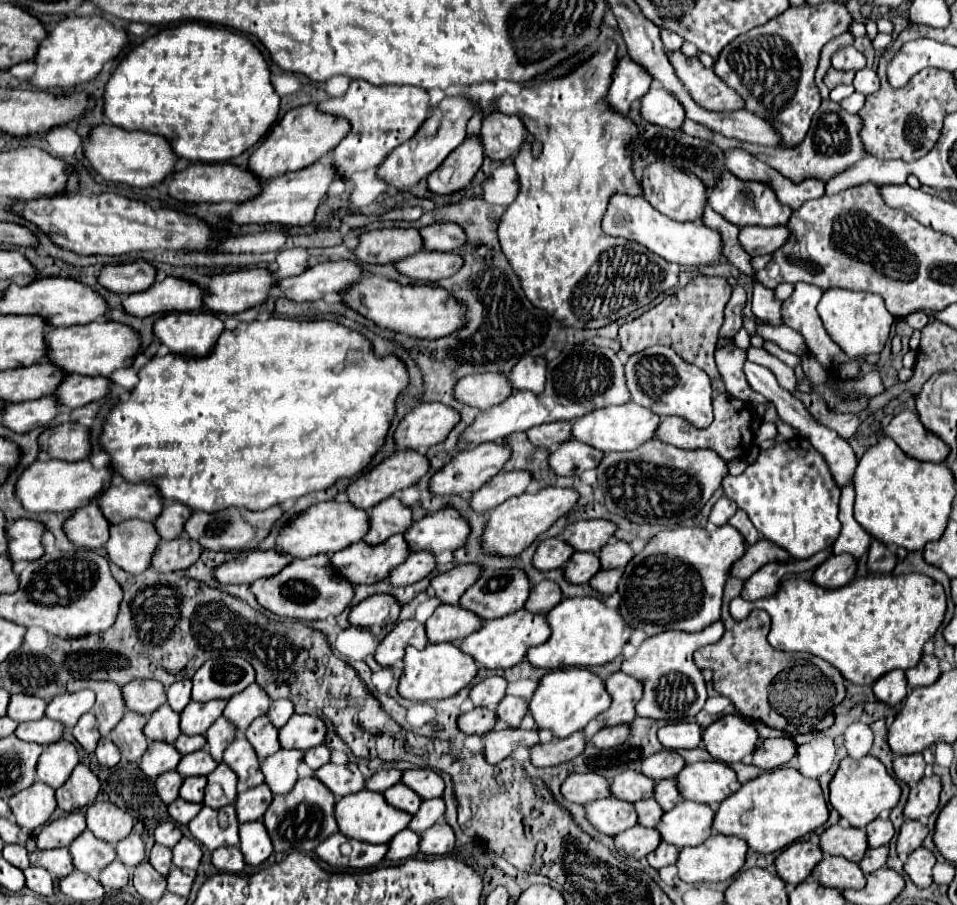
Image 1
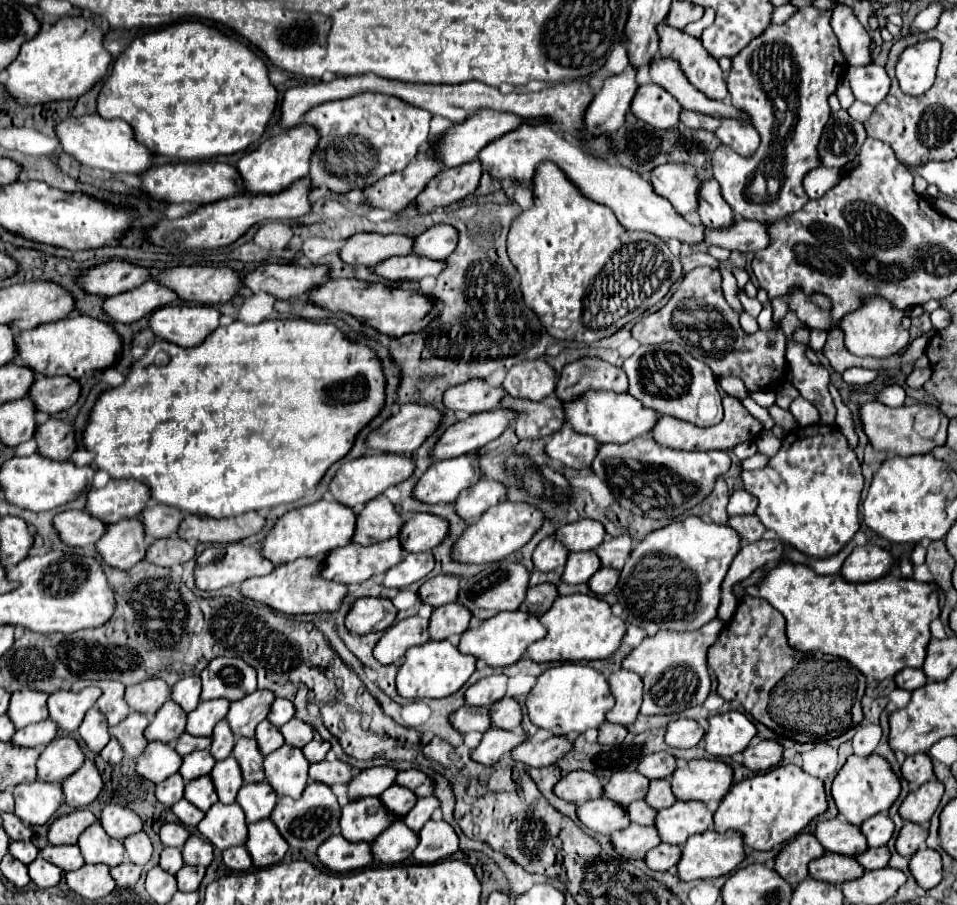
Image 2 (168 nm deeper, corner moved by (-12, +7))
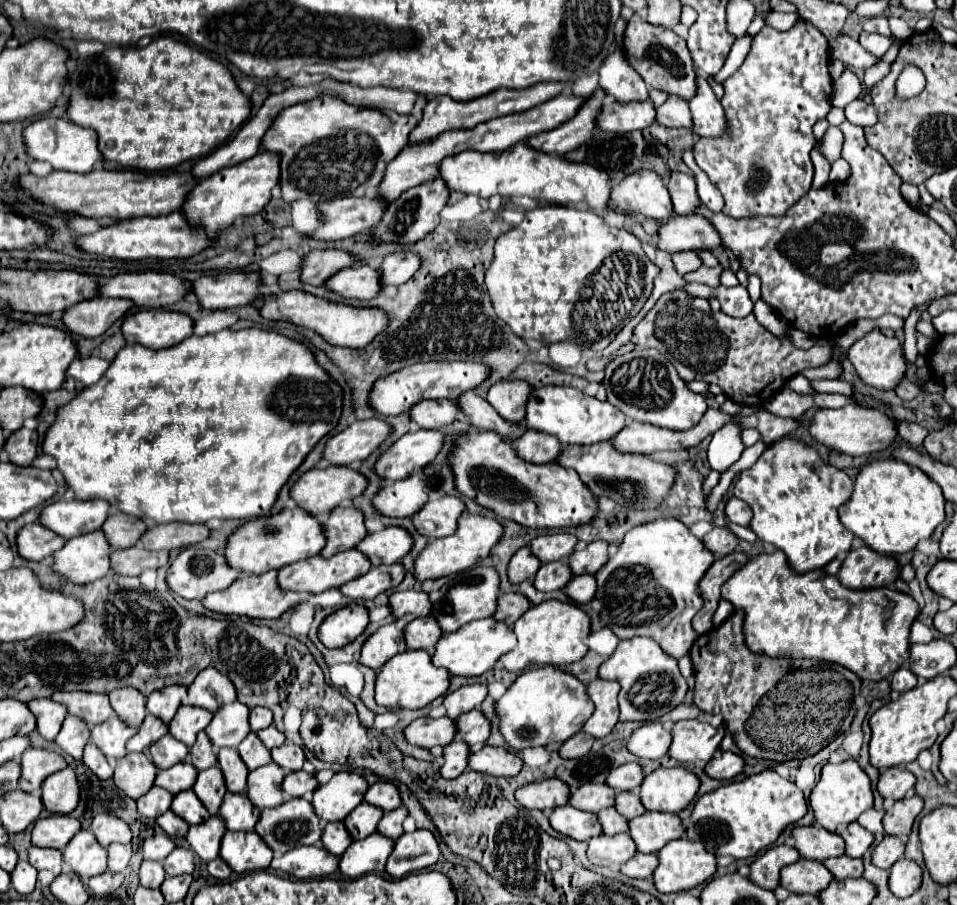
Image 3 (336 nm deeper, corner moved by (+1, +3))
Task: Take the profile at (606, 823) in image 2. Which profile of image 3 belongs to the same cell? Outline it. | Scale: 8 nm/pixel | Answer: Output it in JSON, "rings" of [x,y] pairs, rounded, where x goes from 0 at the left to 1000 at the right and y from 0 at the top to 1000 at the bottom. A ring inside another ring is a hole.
{"rings":[[[596,888],[581,893],[575,899],[575,910],[587,924],[594,924],[600,928],[617,928],[629,919],[629,913],[625,913],[623,899],[608,897]]]}

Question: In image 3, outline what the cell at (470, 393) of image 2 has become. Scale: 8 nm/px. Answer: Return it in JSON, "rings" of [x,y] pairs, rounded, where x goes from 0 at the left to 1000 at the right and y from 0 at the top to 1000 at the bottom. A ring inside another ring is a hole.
{"rings":[[[441,442],[428,453],[428,462],[439,471],[439,473],[464,473],[474,466],[479,460],[479,446],[472,442]]]}

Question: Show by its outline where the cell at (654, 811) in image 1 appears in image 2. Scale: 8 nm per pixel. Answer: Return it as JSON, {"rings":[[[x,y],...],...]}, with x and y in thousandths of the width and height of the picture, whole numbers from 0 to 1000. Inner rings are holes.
{"rings":[[[666,884],[666,886],[659,886],[659,891],[655,891],[655,899],[657,899],[659,908],[664,908],[664,910],[682,913],[682,904],[684,904],[687,895],[680,895],[680,891],[676,891],[676,886]]]}

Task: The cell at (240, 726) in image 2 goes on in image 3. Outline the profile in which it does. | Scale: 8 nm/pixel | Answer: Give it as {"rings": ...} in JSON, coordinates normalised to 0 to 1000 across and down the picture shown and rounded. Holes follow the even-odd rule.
{"rings":[[[242,776],[228,782],[219,802],[215,804],[215,811],[219,813],[222,822],[226,827],[232,827],[232,824],[247,827],[261,809],[259,789],[261,789],[261,782],[253,776]]]}

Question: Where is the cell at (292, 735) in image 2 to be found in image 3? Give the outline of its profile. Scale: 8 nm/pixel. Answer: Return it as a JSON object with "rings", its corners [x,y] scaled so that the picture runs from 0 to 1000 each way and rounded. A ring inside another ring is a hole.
{"rings":[[[280,802],[280,804],[276,804],[276,807],[268,809],[268,811],[270,811],[270,815],[274,815],[276,824],[282,827],[282,829],[288,827],[288,824],[295,824],[299,820],[299,813],[293,807],[288,807],[288,802]]]}

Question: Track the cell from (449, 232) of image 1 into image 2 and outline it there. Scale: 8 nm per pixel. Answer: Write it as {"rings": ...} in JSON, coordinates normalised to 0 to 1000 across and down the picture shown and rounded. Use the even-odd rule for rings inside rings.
{"rings":[[[457,248],[446,256],[432,263],[432,281],[444,283],[448,287],[465,287],[471,276],[475,276],[478,259],[473,250]]]}

